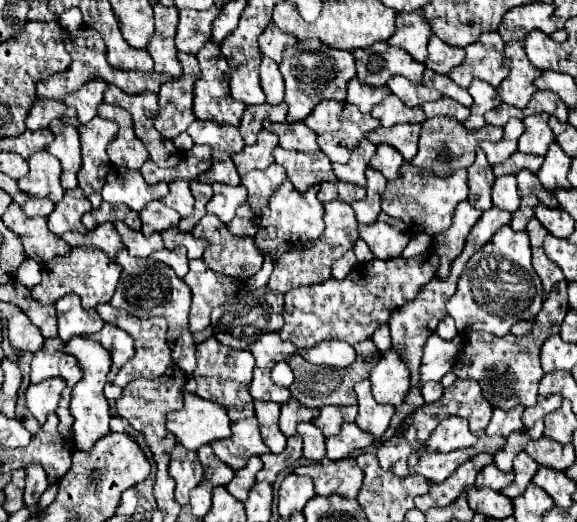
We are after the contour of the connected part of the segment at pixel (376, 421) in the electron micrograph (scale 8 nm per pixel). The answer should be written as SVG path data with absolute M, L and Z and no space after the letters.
M364 380L364 382L358 382L354 386L354 392L358 396L358 416L356 416L356 424L358 428L370 432L376 436L376 440L382 438L382 434L386 432L388 424L390 424L390 418L394 414L396 408L392 406L380 406L374 398L372 398L372 382Z

